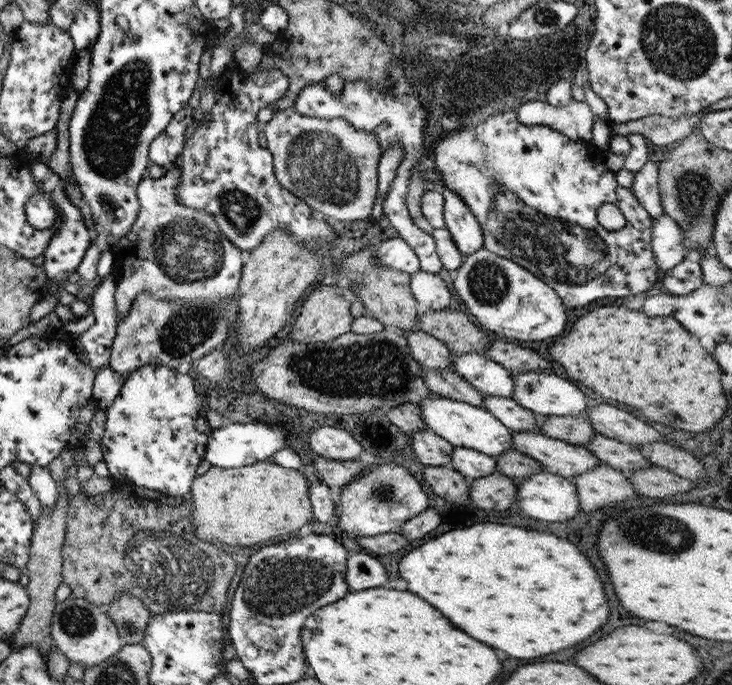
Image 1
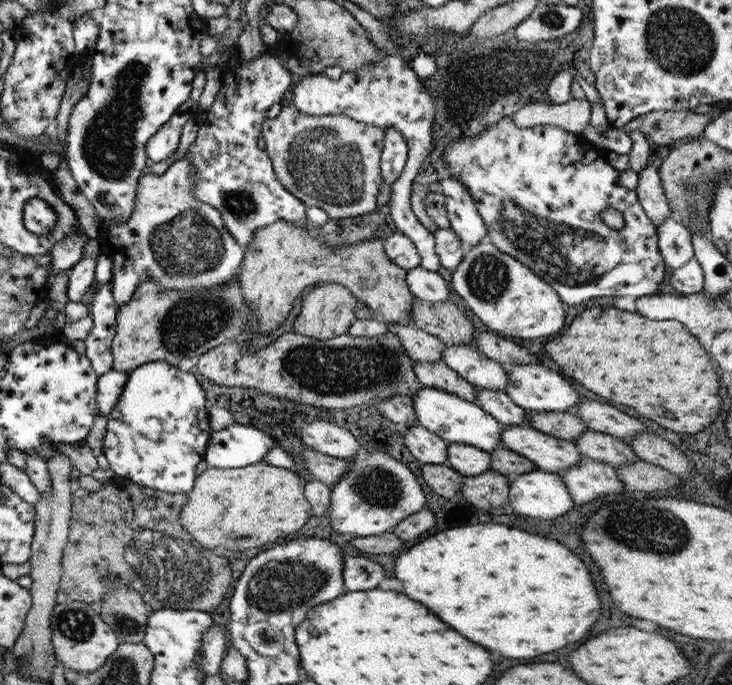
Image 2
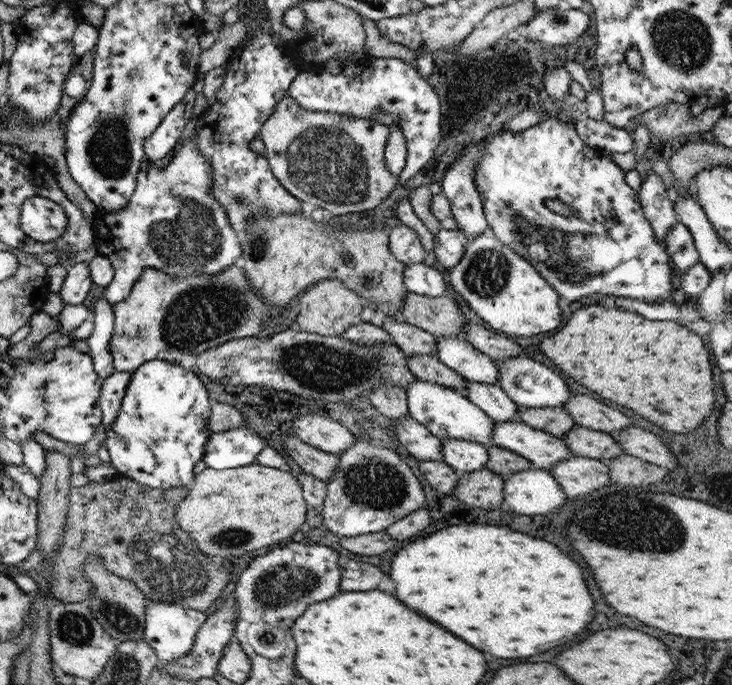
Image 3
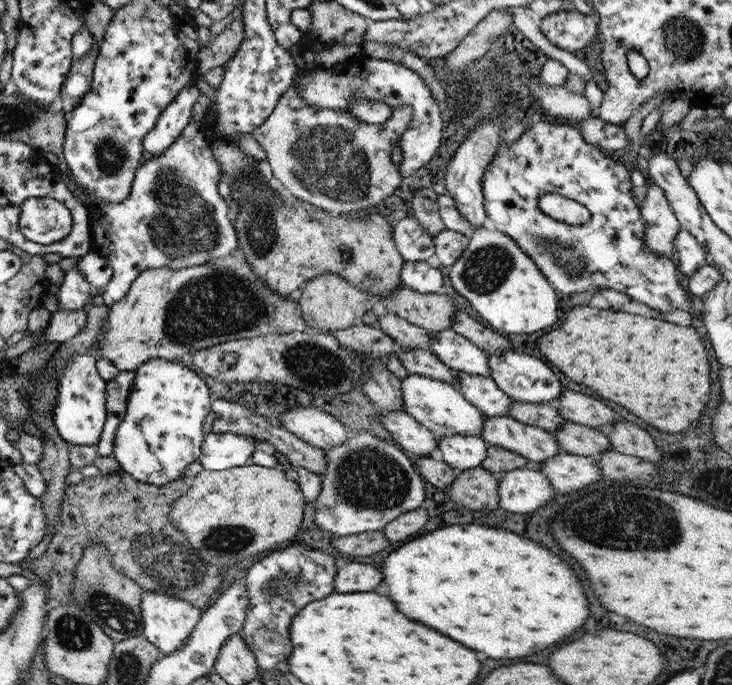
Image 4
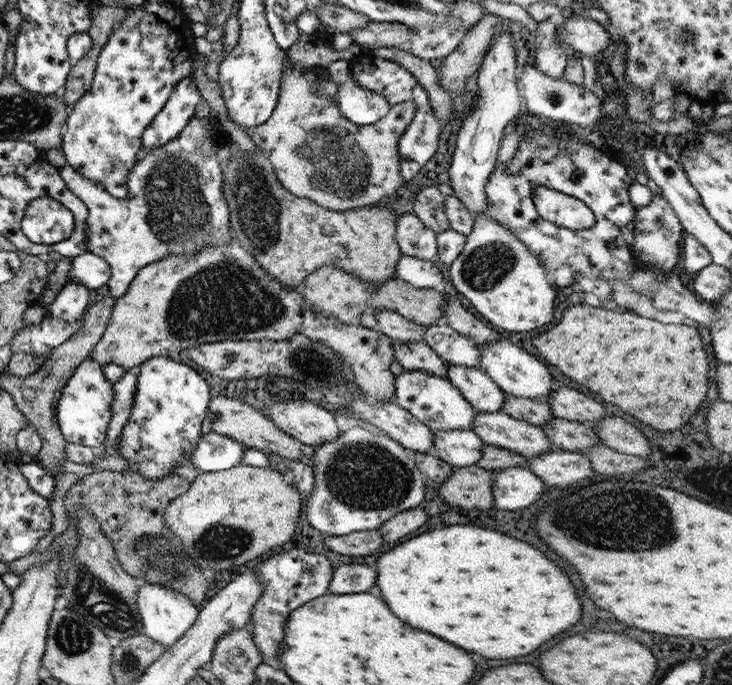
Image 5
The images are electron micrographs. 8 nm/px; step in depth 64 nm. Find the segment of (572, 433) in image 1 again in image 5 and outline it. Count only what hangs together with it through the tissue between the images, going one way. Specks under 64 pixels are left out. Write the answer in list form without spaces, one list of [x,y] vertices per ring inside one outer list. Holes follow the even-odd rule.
[[[504,394],[500,411],[508,414],[511,418],[516,418],[517,420],[527,422],[527,424],[539,427],[547,424],[551,418],[554,418],[545,400],[518,398],[507,394]]]

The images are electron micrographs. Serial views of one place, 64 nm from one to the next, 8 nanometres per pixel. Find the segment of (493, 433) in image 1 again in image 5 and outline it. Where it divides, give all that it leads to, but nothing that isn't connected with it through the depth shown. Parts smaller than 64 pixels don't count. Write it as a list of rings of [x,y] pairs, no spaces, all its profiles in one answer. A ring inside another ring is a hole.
[[[403,369],[395,375],[393,385],[395,385],[394,404],[407,410],[430,431],[471,430],[475,410],[447,379],[433,376],[425,370]]]

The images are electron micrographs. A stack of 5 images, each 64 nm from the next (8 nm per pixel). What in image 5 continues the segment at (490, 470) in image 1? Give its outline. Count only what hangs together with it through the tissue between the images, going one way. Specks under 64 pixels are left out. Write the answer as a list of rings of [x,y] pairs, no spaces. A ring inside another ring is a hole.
[[[437,430],[432,432],[437,456],[453,468],[475,465],[481,456],[481,442],[472,430]]]

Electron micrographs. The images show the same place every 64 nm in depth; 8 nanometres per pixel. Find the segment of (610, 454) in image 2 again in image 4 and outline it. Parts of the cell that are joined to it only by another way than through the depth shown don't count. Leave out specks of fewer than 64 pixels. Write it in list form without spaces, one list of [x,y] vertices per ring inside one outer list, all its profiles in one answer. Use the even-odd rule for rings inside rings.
[[[563,422],[561,428],[553,430],[552,434],[557,439],[560,450],[565,453],[596,458],[605,450],[611,450],[609,439],[603,430],[575,422]]]

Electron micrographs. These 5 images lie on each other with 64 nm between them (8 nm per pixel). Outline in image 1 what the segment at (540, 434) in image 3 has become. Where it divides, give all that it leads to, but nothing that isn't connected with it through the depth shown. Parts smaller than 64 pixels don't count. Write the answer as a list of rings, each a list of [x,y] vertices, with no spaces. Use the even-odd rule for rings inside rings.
[[[512,432],[513,449],[527,455],[537,462],[545,472],[558,474],[570,479],[602,464],[591,451],[583,446],[567,444],[563,440],[547,438],[540,432]]]

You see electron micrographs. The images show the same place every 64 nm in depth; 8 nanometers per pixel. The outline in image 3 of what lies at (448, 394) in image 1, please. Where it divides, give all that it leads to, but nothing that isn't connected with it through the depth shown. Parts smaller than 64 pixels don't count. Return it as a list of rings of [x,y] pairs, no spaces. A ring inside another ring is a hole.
[[[435,355],[432,356],[407,356],[405,364],[417,379],[423,382],[441,384],[465,396],[465,379],[454,370],[445,366]]]

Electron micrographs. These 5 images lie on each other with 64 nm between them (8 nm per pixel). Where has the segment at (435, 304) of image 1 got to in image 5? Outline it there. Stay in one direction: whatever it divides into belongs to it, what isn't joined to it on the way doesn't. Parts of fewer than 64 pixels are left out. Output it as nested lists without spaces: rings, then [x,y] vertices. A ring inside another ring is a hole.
[[[401,255],[395,266],[396,276],[417,289],[430,289],[444,293],[441,272],[428,260]]]

